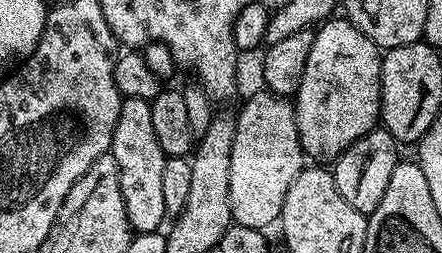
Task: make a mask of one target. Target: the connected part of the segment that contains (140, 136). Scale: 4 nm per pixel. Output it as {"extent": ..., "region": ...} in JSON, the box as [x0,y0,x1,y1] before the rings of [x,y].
{"extent":[110,98,166,217],"region":[[[124,98],[120,103],[118,124],[114,128],[110,152],[118,164],[127,217],[132,214],[165,214],[166,210],[162,197],[162,168],[166,155],[158,144],[158,136],[154,136],[151,111],[147,98]]]}

